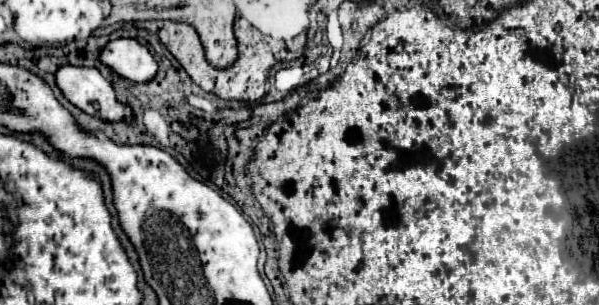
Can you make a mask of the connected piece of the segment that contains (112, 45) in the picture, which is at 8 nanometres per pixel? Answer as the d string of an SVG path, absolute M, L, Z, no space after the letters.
M136 39L108 41L98 59L102 59L102 63L114 73L130 81L150 81L158 71L150 51Z

